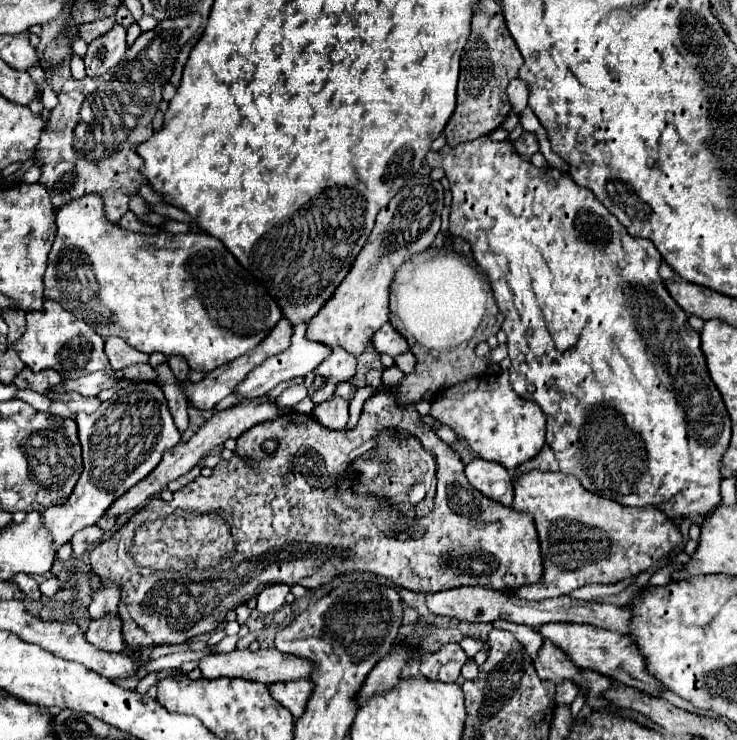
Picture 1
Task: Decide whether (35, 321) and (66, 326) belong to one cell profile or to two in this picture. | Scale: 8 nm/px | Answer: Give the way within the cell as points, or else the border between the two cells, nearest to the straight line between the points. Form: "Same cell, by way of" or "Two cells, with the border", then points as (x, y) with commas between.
Same cell, by way of (51, 329)

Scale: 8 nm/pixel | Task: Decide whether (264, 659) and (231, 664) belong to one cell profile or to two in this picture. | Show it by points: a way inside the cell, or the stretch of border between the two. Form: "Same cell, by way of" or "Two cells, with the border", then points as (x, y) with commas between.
Same cell, by way of (247, 663)

